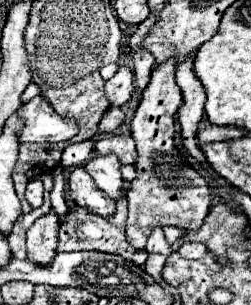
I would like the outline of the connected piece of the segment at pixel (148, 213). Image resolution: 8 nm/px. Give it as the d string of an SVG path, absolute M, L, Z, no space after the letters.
M168 58L166 62L154 66L150 84L142 92L140 106L130 122L130 132L138 148L138 160L136 178L132 180L132 186L128 190L126 236L130 238L130 244L136 250L142 250L146 246L146 240L156 226L178 226L186 230L198 230L204 224L204 218L212 206L210 182L184 160L184 156L174 144L174 116L182 106L182 92L176 84L174 74L174 58Z

